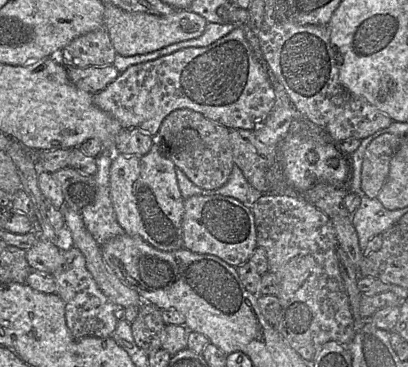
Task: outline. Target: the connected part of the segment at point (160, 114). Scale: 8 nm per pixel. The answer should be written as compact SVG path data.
M241 27L205 47L188 47L155 60L132 65L102 91L93 95L94 104L117 119L123 129L138 128L157 137L162 121L174 110L187 108L229 129L254 130L271 112L276 95L268 77L267 64L258 59Z

